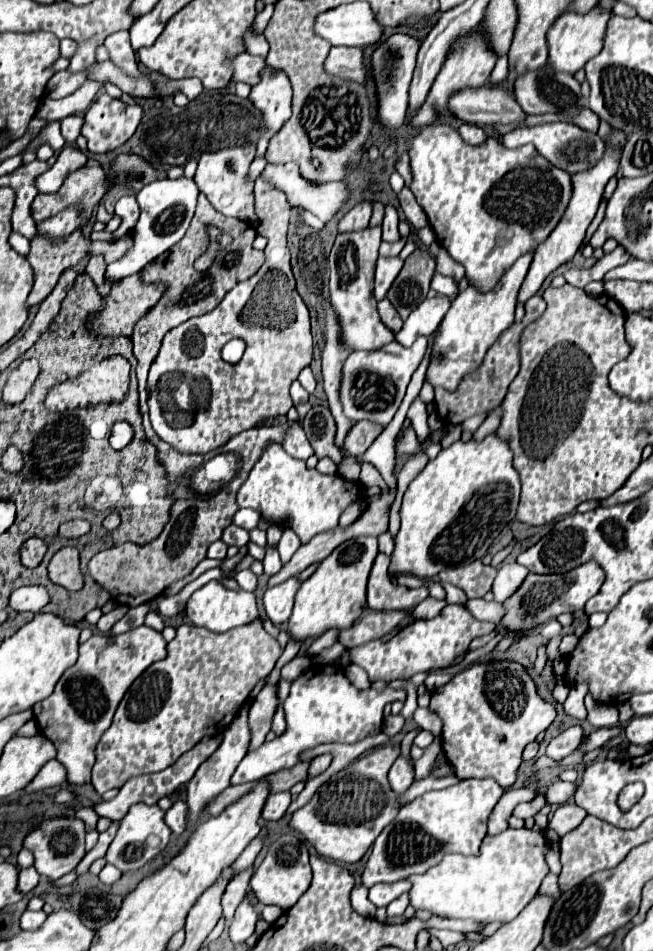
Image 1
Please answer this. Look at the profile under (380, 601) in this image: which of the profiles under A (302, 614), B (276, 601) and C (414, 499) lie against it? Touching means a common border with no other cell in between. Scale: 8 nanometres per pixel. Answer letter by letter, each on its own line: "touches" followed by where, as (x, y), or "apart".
A: touches (368, 579)
B: apart
C: touches (389, 564)

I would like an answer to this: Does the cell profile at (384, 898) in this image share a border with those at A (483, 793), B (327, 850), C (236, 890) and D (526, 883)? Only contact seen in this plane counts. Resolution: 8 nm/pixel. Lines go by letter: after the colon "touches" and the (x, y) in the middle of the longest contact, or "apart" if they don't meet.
A: touches (388, 882)
B: apart
C: apart
D: touches (410, 885)

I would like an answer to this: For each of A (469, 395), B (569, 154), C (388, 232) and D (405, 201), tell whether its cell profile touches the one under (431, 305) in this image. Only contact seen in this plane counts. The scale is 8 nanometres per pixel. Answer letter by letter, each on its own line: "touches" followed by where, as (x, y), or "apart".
A: apart
B: apart
C: apart
D: apart

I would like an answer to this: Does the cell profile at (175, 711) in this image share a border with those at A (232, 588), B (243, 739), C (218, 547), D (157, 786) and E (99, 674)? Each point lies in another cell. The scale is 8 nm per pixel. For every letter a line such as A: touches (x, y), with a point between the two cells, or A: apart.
A: touches (224, 631)
B: touches (234, 717)
C: apart
D: touches (172, 763)
E: touches (117, 708)

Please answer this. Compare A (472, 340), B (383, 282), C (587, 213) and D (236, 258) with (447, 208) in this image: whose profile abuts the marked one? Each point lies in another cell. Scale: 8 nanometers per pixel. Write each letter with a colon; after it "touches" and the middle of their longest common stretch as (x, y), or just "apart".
A: touches (502, 275)
B: apart
C: touches (561, 214)
D: apart

